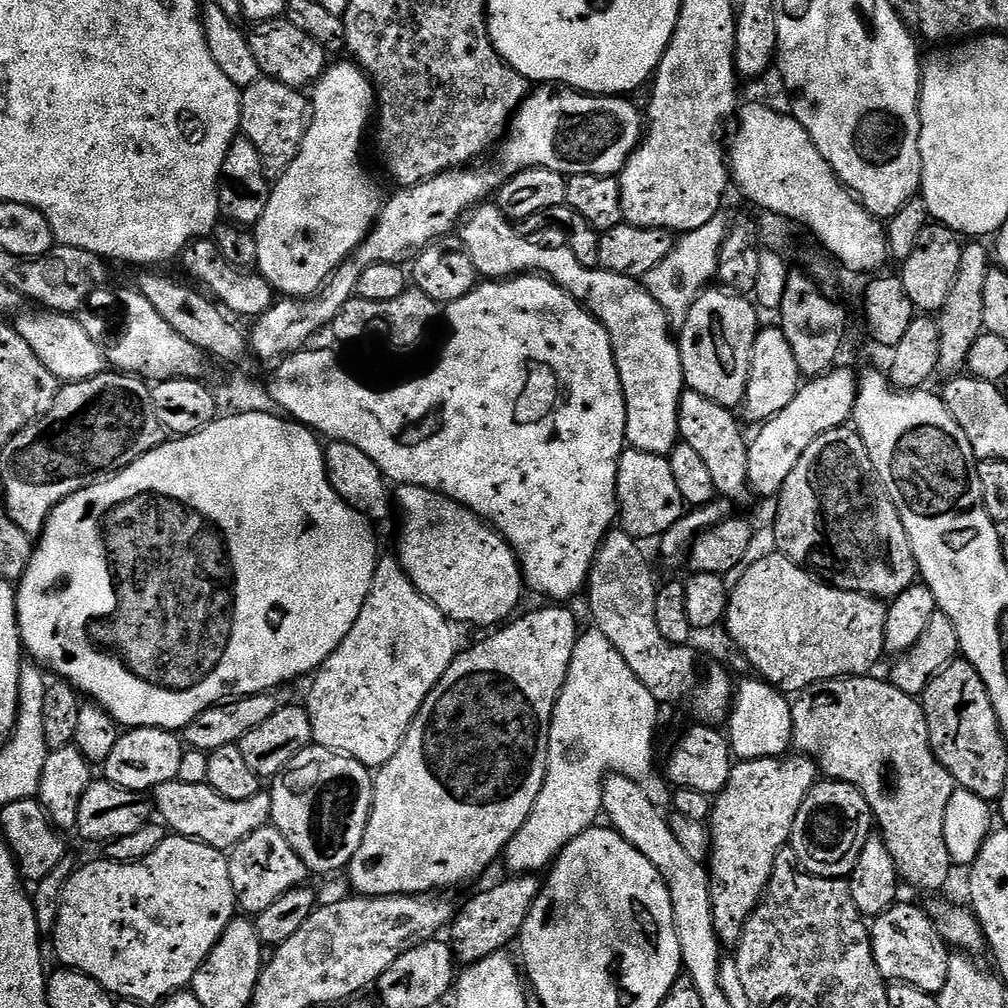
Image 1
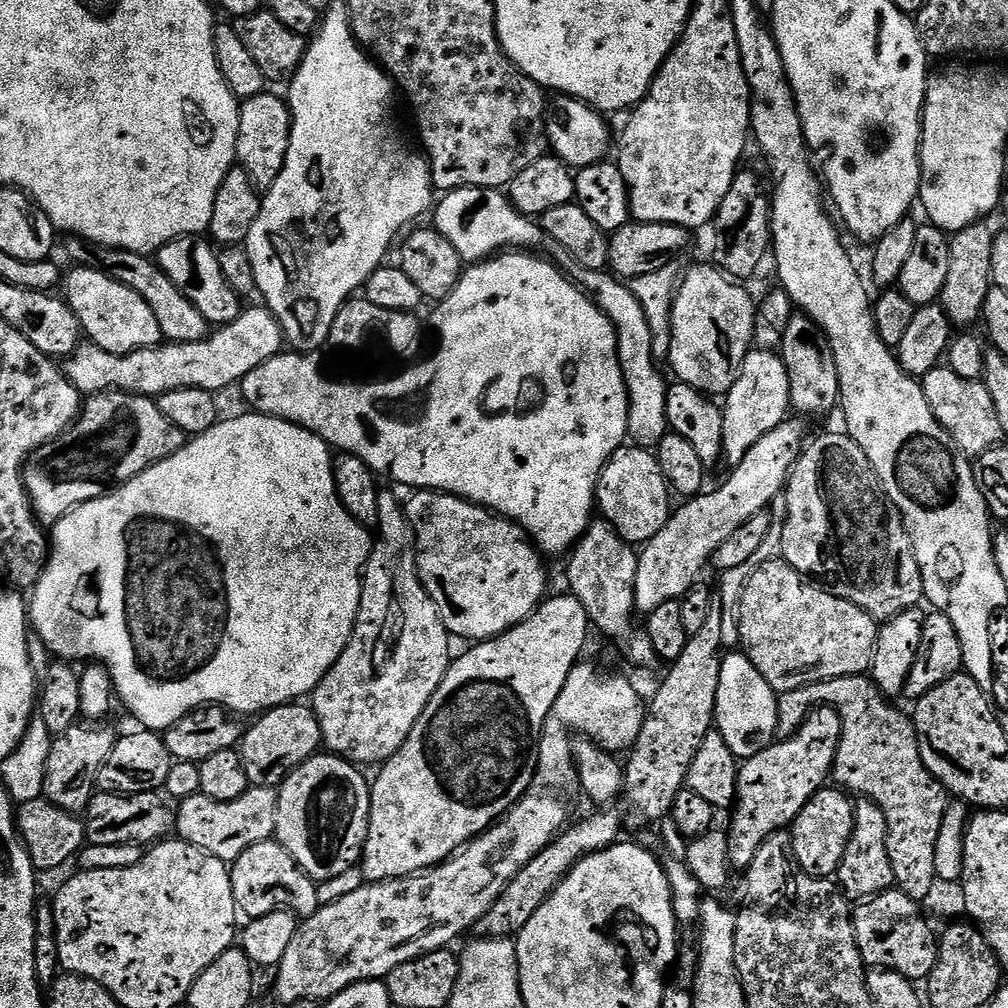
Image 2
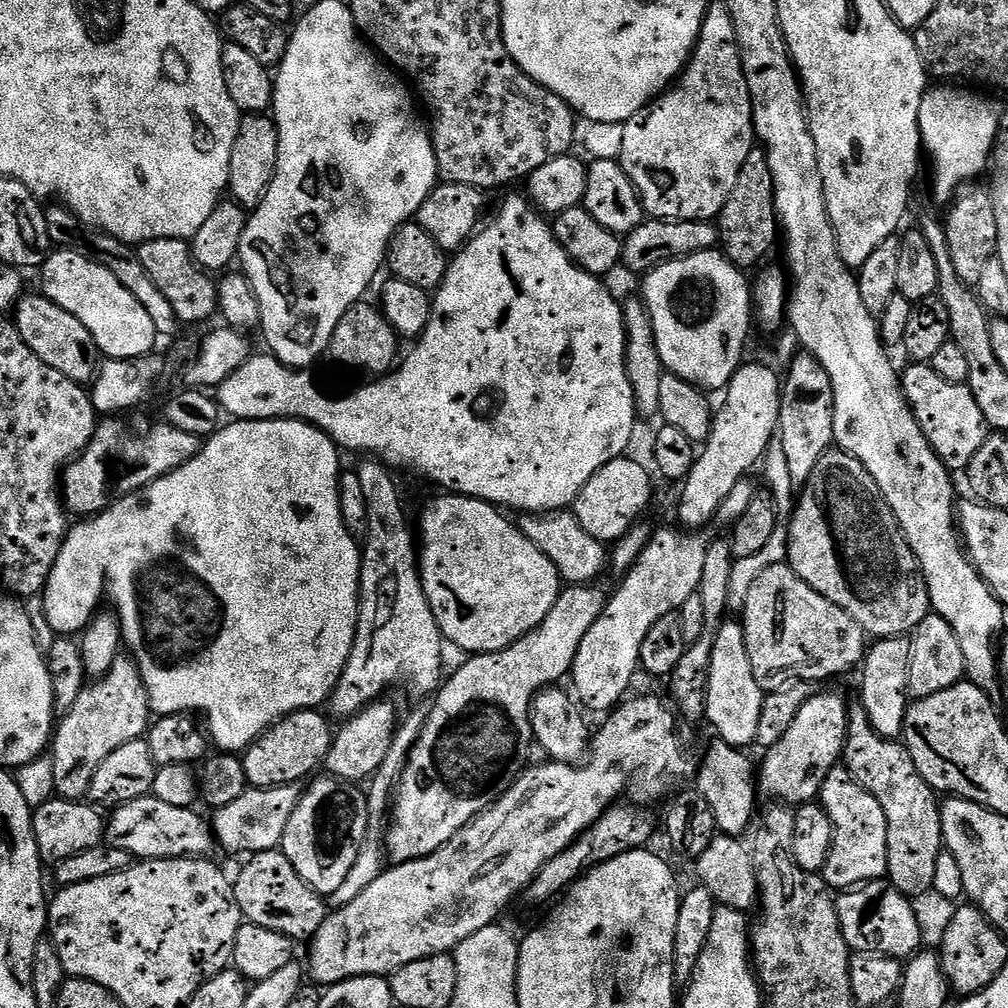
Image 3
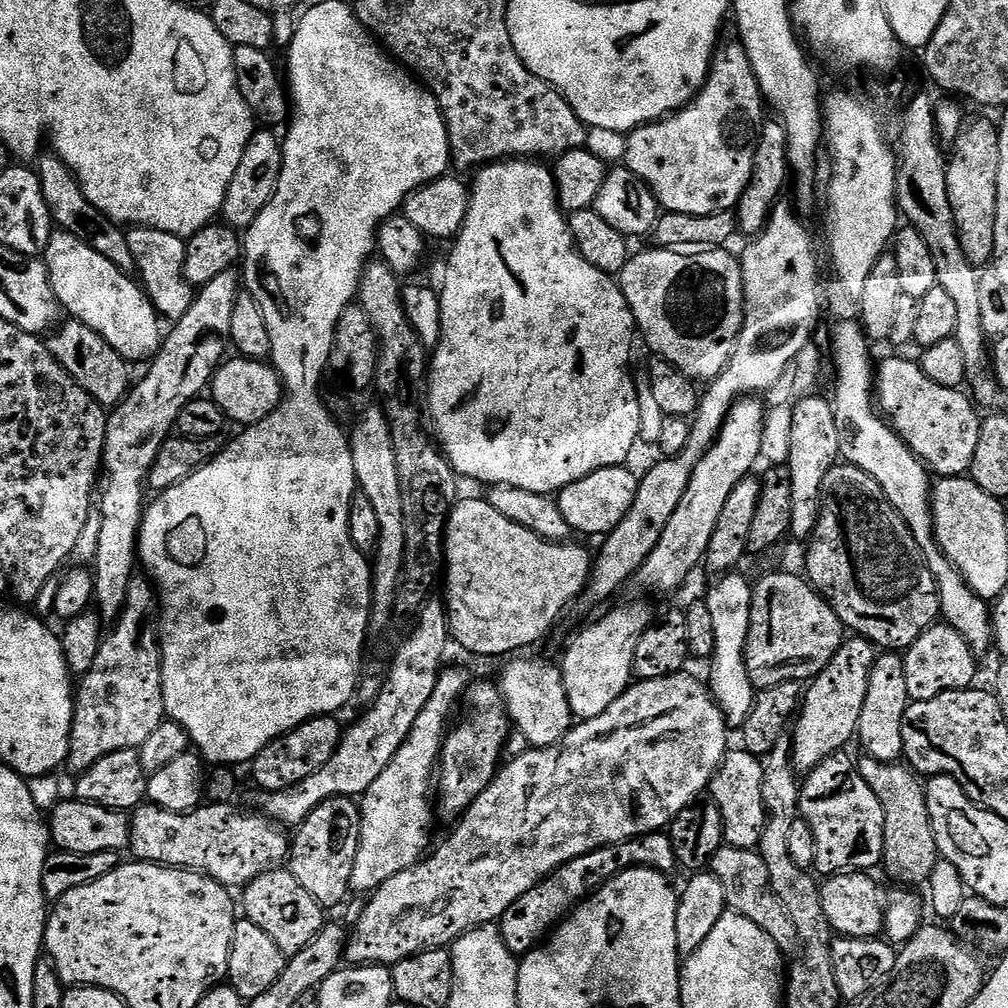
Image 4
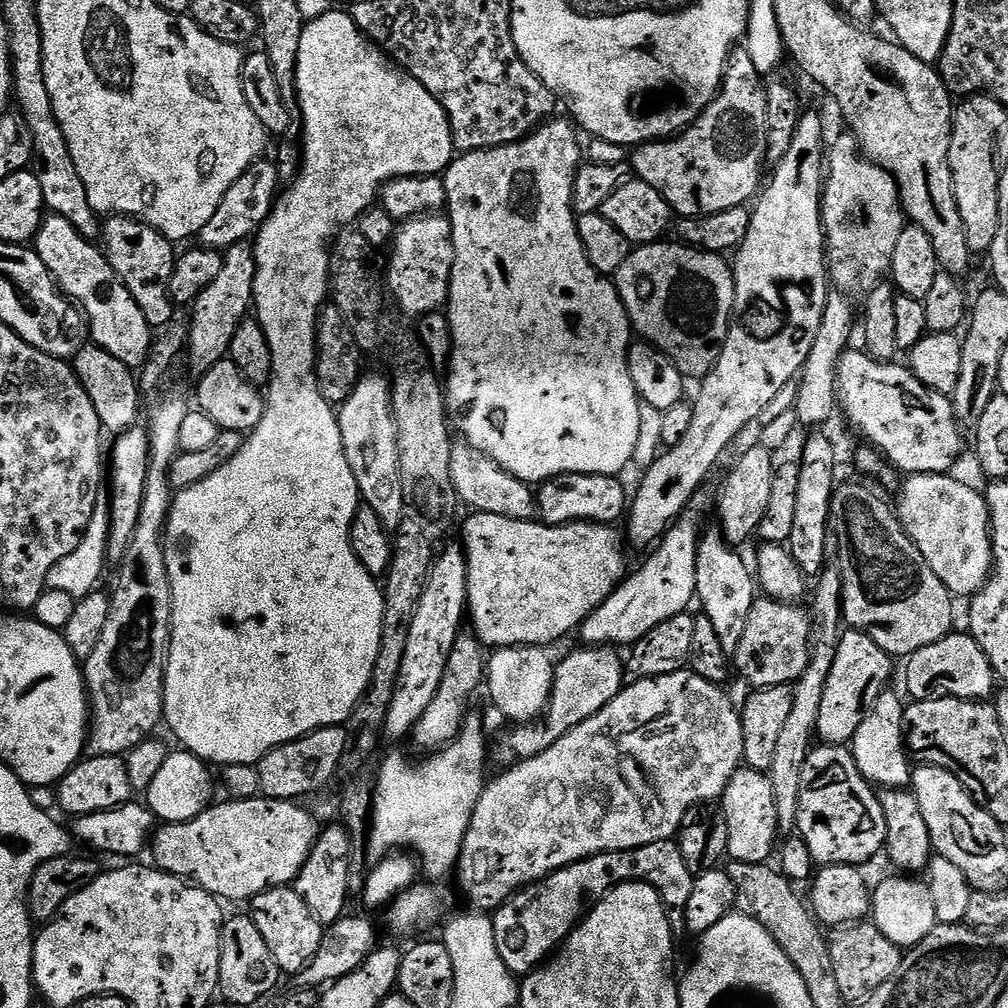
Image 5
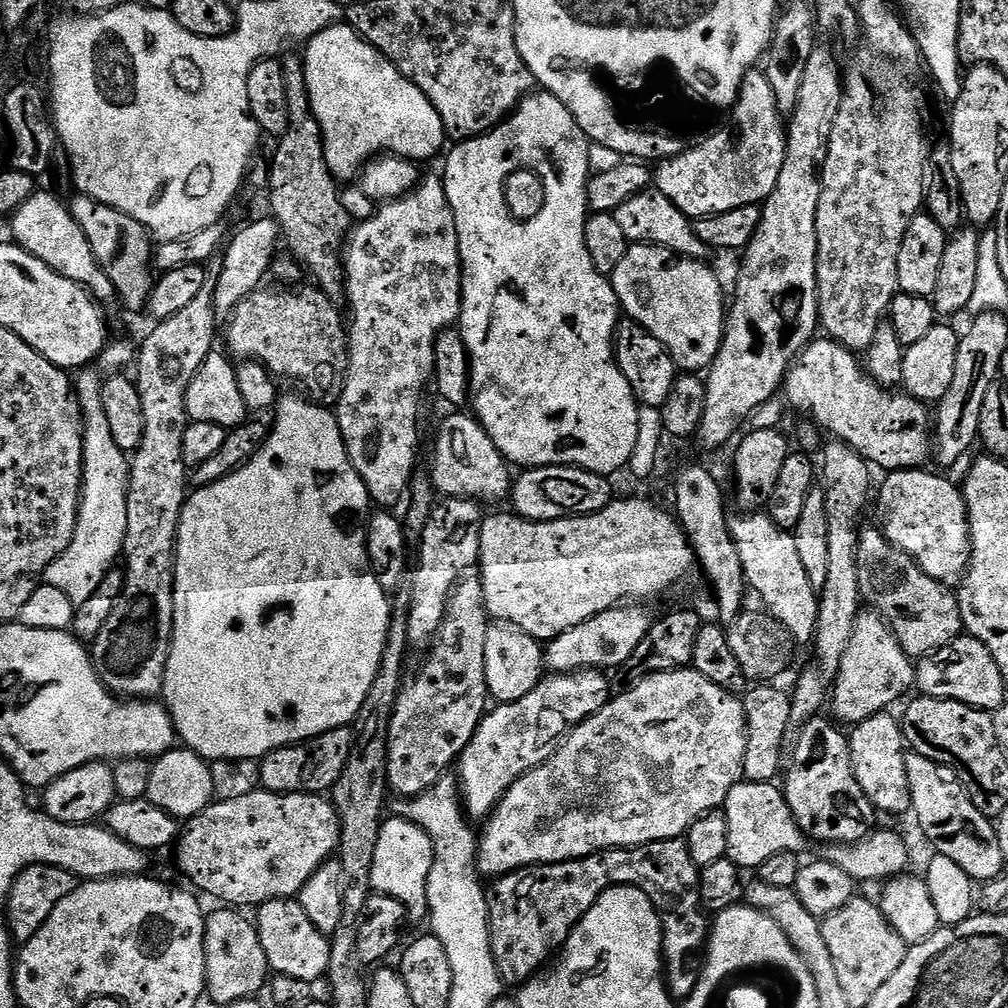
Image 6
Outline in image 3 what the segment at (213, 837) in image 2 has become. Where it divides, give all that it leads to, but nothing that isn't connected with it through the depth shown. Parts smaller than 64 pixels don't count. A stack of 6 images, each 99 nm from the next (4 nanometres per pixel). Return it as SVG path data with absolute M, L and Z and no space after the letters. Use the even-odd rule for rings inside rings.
M283 784L277 788L248 787L242 798L230 802L230 806L215 809L213 816L216 817L211 817L210 820L215 843L219 847L221 844L228 852L244 852L243 854L279 849L286 834L286 822L290 822L290 814L294 814L300 794L301 789L295 784Z

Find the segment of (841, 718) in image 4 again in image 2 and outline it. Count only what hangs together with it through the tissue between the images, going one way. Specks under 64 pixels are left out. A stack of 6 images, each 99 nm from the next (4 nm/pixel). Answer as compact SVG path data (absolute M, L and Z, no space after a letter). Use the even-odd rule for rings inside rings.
M821 706L809 714L804 725L791 738L770 745L762 750L762 754L754 754L754 758L739 765L738 799L731 813L732 828L727 829L733 869L751 868L760 847L776 832L783 832L791 826L806 802L829 783L841 734L840 716L833 708Z

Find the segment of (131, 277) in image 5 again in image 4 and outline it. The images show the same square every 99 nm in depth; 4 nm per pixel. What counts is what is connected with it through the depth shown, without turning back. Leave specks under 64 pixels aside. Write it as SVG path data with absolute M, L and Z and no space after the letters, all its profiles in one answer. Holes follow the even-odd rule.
M133 227L127 233L130 254L134 256L134 266L138 273L139 283L144 295L148 297L157 316L168 322L175 322L190 310L194 286L184 277L184 259L186 244L183 239L174 234L166 234L153 228ZM168 319L168 320L167 320Z

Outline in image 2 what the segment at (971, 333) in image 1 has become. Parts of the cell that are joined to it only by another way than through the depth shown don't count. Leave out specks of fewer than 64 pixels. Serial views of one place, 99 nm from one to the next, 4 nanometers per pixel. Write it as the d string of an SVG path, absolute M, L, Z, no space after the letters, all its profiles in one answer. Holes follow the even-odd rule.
M988 222L971 224L955 233L949 239L950 270L946 273L946 286L942 286L942 294L938 303L944 307L950 322L960 330L968 330L972 323L979 321L984 315L986 294L992 287L990 274L990 258L994 255L994 238L997 229L992 229Z

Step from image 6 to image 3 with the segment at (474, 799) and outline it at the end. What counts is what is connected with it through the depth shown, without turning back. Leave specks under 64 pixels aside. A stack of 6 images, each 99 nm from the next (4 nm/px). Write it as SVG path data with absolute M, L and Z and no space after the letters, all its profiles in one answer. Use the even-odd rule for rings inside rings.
M660 528L649 535L648 544L634 566L623 573L620 589L607 597L602 614L586 630L586 638L578 646L570 681L576 687L575 699L589 713L611 713L629 695L628 687L640 668L642 642L646 642L650 626L658 618L679 613L686 598L700 591L709 537L700 536L704 534L696 530L676 528Z

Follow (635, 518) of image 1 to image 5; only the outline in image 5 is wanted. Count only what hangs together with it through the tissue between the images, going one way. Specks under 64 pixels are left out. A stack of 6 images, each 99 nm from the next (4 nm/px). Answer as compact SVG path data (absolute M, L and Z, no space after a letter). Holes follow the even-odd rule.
M566 474L545 480L535 493L539 519L546 524L612 524L625 515L630 504L629 493L624 493L620 482L615 476L602 474Z

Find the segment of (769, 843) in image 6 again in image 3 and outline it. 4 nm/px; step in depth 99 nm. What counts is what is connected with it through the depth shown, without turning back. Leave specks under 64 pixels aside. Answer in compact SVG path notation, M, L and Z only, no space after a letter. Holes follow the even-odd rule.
M713 739L704 761L699 761L695 773L695 787L710 802L710 810L714 810L716 827L723 835L743 837L744 831L752 824L752 815L756 812L756 796L758 797L758 772L752 768L752 760L747 751L730 746L724 740Z

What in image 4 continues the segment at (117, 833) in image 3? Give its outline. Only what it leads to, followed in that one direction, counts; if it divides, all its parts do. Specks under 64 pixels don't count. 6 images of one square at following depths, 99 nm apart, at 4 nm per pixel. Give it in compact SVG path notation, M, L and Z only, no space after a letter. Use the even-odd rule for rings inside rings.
M145 802L131 813L130 838L128 848L133 852L137 861L146 864L163 864L165 868L187 868L190 872L202 872L211 880L217 880L229 890L243 889L254 878L273 866L279 865L280 860L289 855L290 836L281 825L272 823L267 816L257 814L251 816L248 812L239 812L232 808L231 803L205 803L190 812L171 812L159 808L154 802Z

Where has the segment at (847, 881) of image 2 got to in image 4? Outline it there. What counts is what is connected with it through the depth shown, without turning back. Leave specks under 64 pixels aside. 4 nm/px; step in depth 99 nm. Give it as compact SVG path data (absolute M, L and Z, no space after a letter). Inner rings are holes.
M837 754L829 760L824 760L812 773L807 775L800 790L800 814L808 821L810 830L814 830L816 839L815 871L821 872L821 877L844 876L847 872L871 873L871 868L879 869L884 858L884 815L882 802L866 786L857 761L851 760L848 754Z

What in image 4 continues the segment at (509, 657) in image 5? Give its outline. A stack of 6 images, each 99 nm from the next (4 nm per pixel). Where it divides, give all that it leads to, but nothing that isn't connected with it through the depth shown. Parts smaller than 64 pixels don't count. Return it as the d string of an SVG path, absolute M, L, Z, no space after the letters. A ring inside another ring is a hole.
M516 660L504 668L498 679L500 695L508 708L509 721L524 735L525 745L549 748L562 740L574 726L570 702L566 698L564 674L544 660Z

